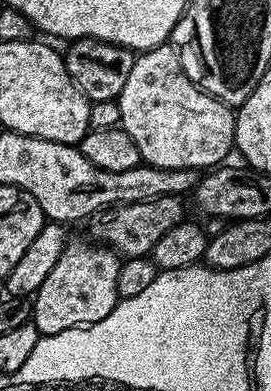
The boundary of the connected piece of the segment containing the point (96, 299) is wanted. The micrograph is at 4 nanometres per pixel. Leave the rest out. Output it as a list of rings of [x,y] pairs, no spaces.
[[[72,239],[67,243],[57,266],[53,266],[33,297],[31,318],[39,335],[52,336],[61,334],[61,330],[86,328],[109,315],[120,301],[117,294],[120,263],[120,257],[110,248],[90,239]]]

